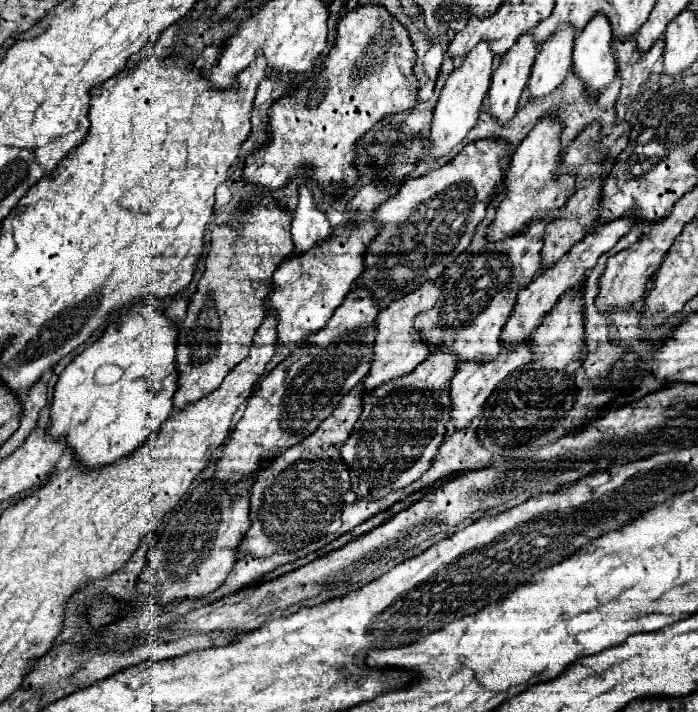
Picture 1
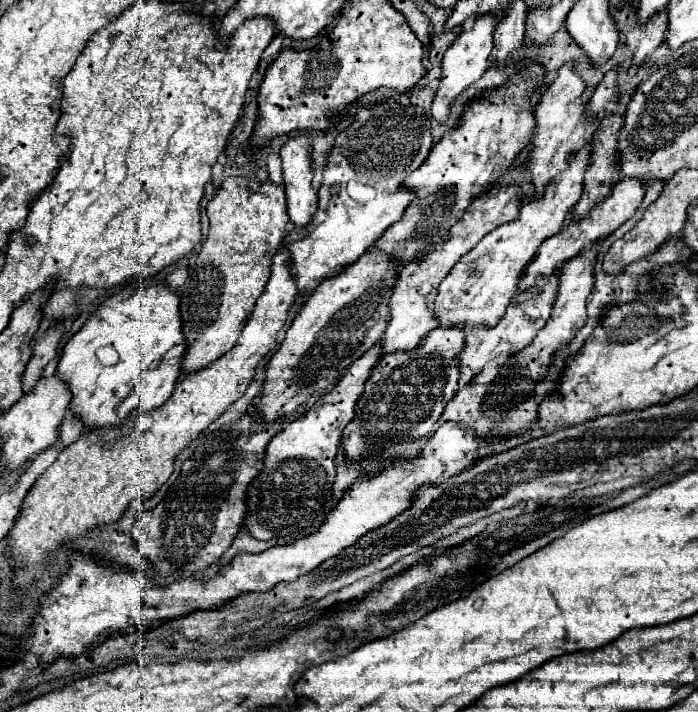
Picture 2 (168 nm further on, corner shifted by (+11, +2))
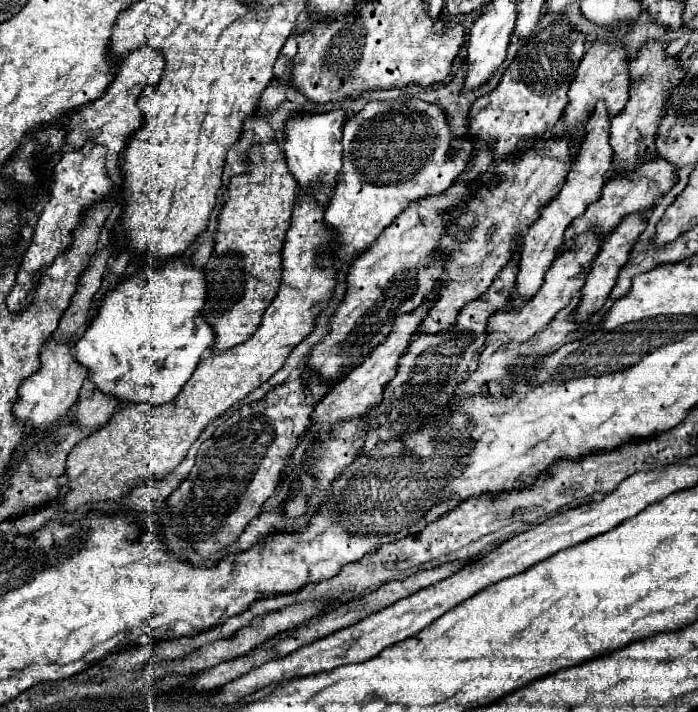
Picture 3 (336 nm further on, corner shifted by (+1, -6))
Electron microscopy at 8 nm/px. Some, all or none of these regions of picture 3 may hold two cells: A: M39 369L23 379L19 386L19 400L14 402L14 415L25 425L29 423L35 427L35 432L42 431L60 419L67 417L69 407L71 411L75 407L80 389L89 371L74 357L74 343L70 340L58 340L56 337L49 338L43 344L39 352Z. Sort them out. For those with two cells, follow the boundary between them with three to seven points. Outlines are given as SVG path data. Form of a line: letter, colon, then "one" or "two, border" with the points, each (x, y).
A: one

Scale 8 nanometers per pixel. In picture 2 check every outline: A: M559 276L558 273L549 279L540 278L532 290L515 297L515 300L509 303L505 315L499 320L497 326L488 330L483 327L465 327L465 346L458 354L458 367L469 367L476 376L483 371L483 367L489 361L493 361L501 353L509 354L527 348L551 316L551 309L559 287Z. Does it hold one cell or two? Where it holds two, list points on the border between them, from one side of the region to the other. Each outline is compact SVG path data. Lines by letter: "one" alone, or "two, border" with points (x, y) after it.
A: one

